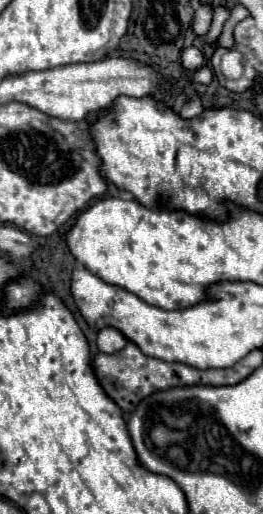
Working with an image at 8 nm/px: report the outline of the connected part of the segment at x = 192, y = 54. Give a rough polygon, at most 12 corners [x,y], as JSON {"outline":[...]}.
{"outline":[[189,46],[181,54],[187,70],[203,66],[199,48]]}

